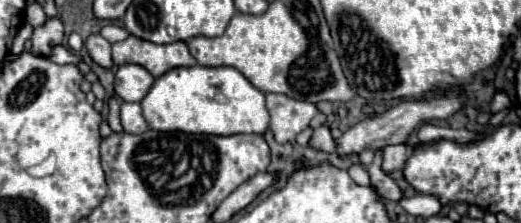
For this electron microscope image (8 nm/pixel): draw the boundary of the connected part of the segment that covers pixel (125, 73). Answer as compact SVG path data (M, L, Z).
M122 65L116 73L116 95L122 101L142 101L150 91L154 77L138 65Z

